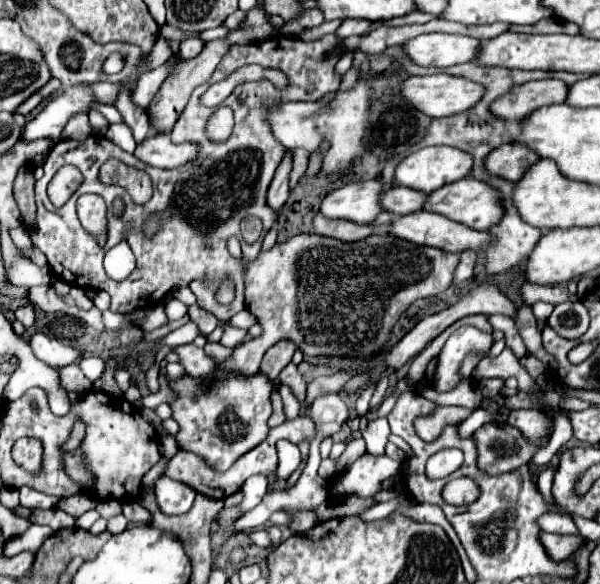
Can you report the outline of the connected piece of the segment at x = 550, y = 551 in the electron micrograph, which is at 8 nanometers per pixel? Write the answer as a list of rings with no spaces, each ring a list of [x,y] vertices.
[[[540,532],[540,542],[552,562],[566,560],[574,550],[578,550],[584,542],[582,536],[560,536],[550,532]]]

